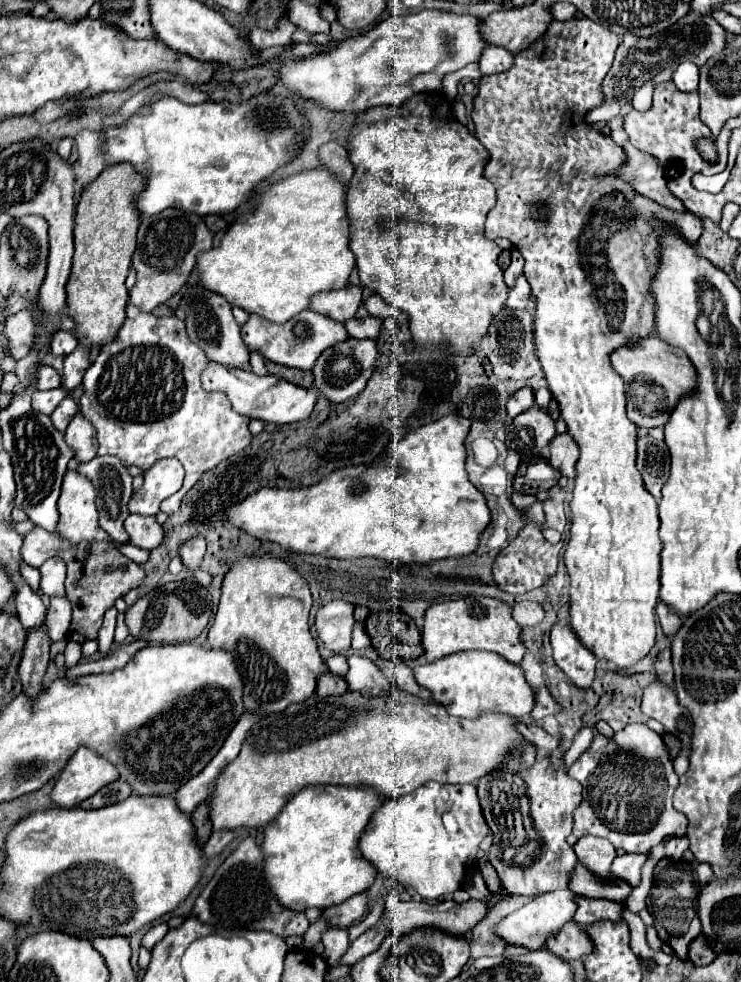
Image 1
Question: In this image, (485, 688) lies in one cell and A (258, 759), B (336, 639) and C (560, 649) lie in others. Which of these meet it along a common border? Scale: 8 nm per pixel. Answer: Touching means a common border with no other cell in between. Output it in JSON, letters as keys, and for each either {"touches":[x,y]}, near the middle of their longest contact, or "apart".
{"A":{"touches":[472,718]},"B":"apart","C":"apart"}

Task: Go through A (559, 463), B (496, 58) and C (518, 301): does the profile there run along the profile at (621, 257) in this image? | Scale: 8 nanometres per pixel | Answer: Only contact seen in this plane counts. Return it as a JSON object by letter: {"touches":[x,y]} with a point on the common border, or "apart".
{"A":{"touches":[579,452]},"B":{"touches":[501,71]},"C":{"touches":[528,283]}}

